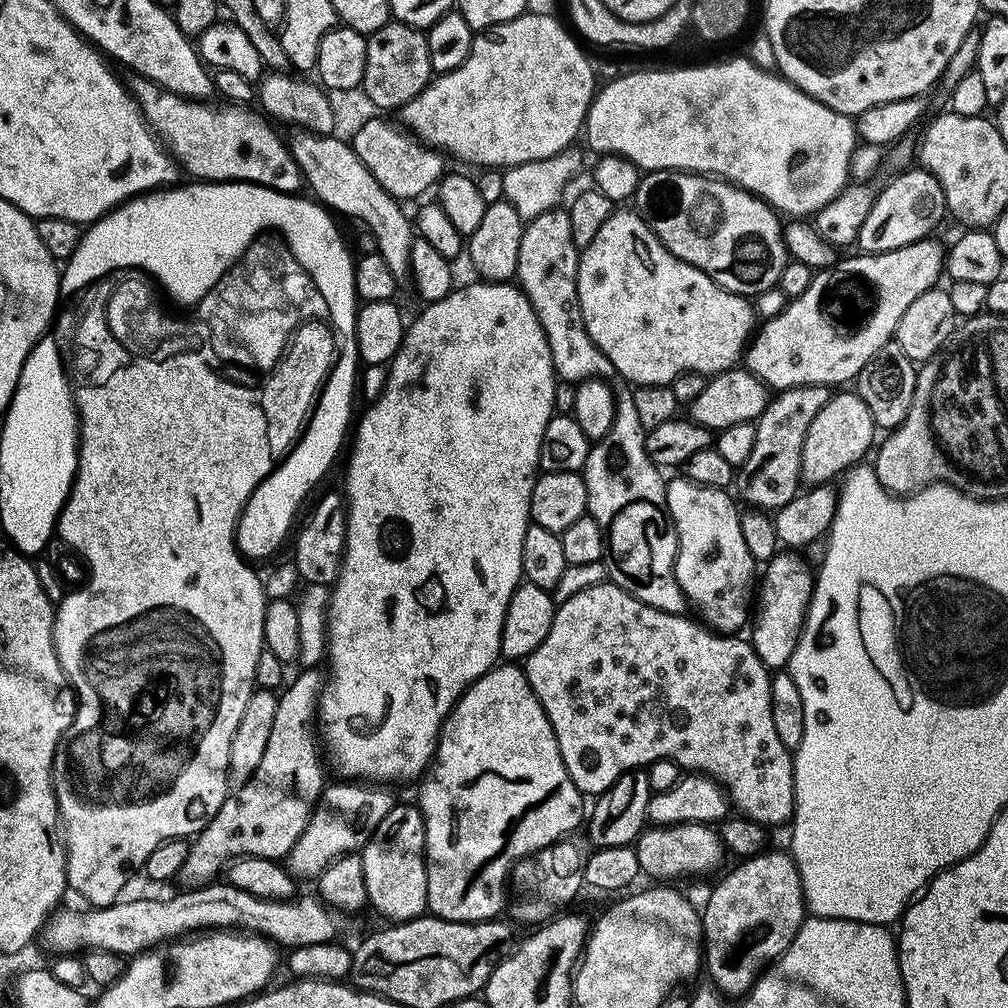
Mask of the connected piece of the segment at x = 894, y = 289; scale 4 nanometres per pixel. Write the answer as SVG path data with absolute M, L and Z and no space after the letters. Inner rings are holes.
M925 238L889 252L855 254L849 260L841 259L828 268L819 269L802 295L791 299L776 317L767 317L761 323L745 349L745 367L772 390L797 388L803 384L844 386L847 380L848 383L855 381L866 362L889 347L902 314L906 314L906 306L910 306L910 302L914 302L914 298L921 296L927 288L937 287L939 280L936 279L942 276L946 268L946 252L933 240ZM864 288L872 291L872 308L864 304ZM830 293L832 308L824 308L824 300Z

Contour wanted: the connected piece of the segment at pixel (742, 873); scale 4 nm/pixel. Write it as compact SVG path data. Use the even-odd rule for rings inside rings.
M766 850L760 856L750 856L739 861L737 868L732 868L716 885L712 888L712 893L708 896L708 901L705 902L704 908L702 904L702 948L704 951L704 968L711 978L711 985L726 998L740 998L746 994L750 987L755 983L757 977L771 964L777 960L790 946L790 942L794 942L794 934L798 934L798 930L802 926L802 922L806 918L806 905L804 903L804 891L802 890L802 882L800 875L796 869L796 861L792 859L787 851L772 852Z

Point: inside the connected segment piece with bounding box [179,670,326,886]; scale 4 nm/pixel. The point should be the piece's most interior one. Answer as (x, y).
(264, 817)

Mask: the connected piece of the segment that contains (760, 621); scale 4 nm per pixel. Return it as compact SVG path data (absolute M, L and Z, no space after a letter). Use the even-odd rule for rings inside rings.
M780 550L765 565L766 572L762 574L758 593L756 596L756 609L752 620L752 633L750 639L755 647L755 652L762 659L764 665L770 670L787 669L790 658L796 649L796 643L800 637L800 631L804 628L804 622L808 618L808 607L812 601L812 589L814 587L813 569L808 569L808 564L803 560L803 555L792 550Z

